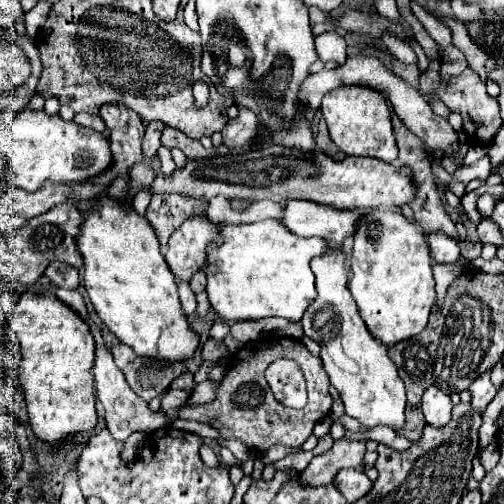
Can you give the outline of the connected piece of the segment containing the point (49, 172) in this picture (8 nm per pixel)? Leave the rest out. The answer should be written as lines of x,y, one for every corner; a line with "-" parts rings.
23,110
11,122
9,146
3,152
7,182
13,188
37,192
45,182
71,184
91,180
111,168
111,148
103,134
91,132
91,128
75,126
59,116
47,116
45,112

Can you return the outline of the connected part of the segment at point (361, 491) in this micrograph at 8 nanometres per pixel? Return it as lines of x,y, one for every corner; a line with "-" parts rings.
343,470
339,472
339,476
335,476
333,484
347,498
347,502
355,502
363,498
373,488
373,482
361,470

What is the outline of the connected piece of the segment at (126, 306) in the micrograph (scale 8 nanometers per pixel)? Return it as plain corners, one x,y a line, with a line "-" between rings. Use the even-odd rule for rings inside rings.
101,198
95,208
89,212
89,218
81,224
81,234
77,236
77,246
83,256
83,280
89,294
89,300
99,314
99,318
105,322
105,326
139,358
155,358
161,362
173,364
185,364
195,350
199,348
199,334
191,330
187,316
181,308
179,296
177,296
177,280
173,272
167,268
165,258
159,252
159,240
149,226
147,218
139,216
133,208
119,208
115,204
115,198
-
103,206
109,206
109,212
97,212

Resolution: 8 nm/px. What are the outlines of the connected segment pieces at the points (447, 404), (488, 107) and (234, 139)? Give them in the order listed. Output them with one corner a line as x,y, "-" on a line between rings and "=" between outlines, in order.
427,388
423,392
423,400
421,400
421,410
423,416
427,420
427,424
431,426
445,426
447,420
451,420
451,400
449,394
445,394
439,388
=
435,60
429,64
429,70
425,74
421,74
421,80
419,80
419,88
421,88
421,94
425,98
431,98
431,96
439,96
449,110
455,110
463,116
463,130
465,134
469,136
471,142
477,142
477,144
487,144
493,140
493,136
499,132
499,128
503,126
503,120
499,116
499,104
495,98
491,98
487,92
485,92
485,84
481,82
481,78
477,76
477,72
473,72
471,68
465,68
461,76
455,76
447,82
441,82
439,78
439,66
441,62
=
241,108
239,116
235,120
229,120
221,130
223,144
227,148
241,148
247,144
255,144
255,138
259,134
257,128
259,128
257,116
251,110

